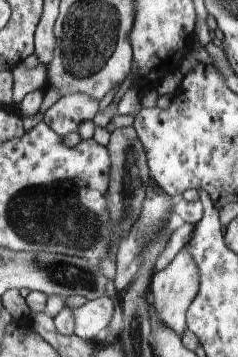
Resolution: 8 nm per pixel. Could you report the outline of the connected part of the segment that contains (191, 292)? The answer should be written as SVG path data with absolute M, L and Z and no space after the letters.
M181 247L172 260L160 271L154 271L150 286L151 299L155 306L155 318L171 328L175 334L187 334L187 309L199 292L199 268L195 266L189 250Z

